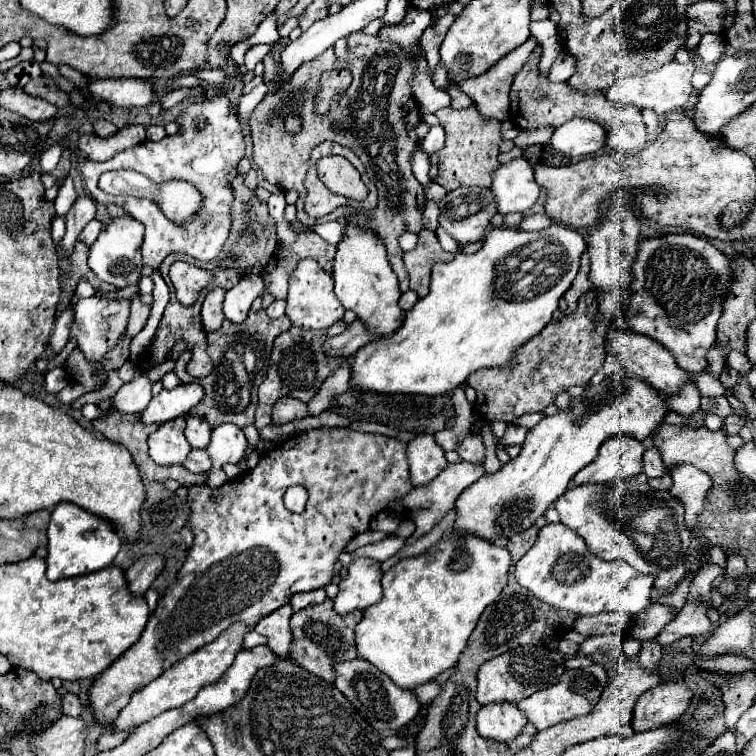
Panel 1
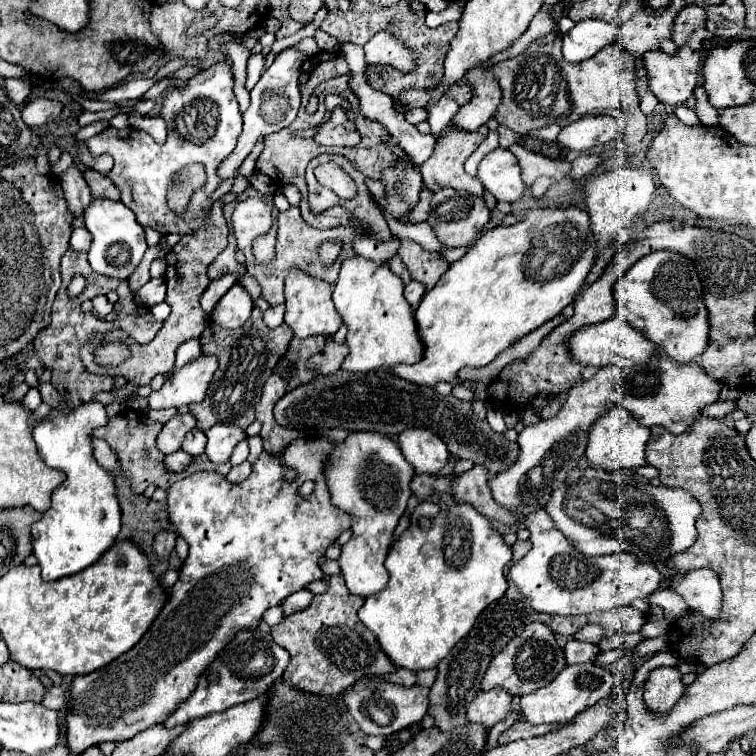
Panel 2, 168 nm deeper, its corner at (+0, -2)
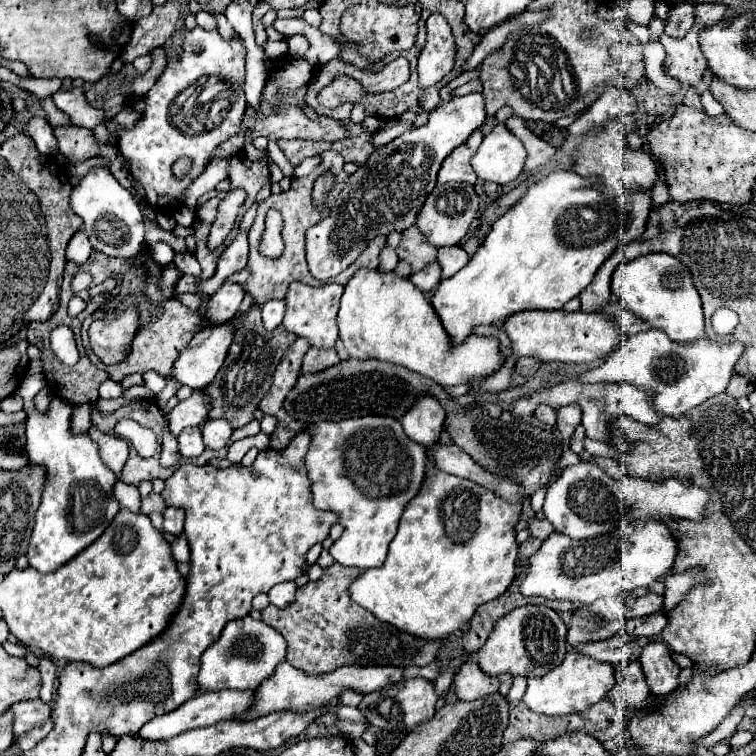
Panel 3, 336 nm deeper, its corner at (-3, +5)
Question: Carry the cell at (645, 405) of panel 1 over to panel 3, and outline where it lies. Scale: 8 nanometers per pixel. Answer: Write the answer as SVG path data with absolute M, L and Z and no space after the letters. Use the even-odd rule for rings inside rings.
M648 328L626 338L602 366L578 376L580 382L630 382L642 390L656 390L654 408L660 416L678 418L706 398L722 394L734 374L734 366L744 354L742 342L718 344L706 336L690 344L672 342L662 330Z

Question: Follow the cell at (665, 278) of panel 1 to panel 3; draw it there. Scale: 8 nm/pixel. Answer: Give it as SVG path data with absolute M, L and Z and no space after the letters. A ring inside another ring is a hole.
M646 254L618 266L612 275L611 290L638 318L670 334L674 342L688 344L704 336L702 302L692 284L692 276L688 268L670 254Z

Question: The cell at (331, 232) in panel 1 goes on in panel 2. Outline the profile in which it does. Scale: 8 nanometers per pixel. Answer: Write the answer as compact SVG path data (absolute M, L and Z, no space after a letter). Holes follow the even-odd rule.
M355 235L353 237L353 249L355 249L355 253L363 255L367 259L379 261L379 263L387 263L391 259L391 255L397 253L399 245L401 245L401 239L397 239L397 237L393 237L387 243L371 239L367 235Z

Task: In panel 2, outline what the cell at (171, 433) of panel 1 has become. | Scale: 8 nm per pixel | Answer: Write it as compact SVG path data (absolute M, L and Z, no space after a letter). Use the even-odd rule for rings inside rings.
M185 413L185 415L175 415L173 419L169 419L159 437L157 437L157 449L163 453L163 455L171 455L175 451L181 449L183 445L183 439L185 439L185 433L189 429L195 427L195 417L191 413Z

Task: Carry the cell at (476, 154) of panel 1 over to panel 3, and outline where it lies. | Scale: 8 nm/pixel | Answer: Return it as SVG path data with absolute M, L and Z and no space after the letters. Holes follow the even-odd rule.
M478 130L464 144L460 144L456 150L452 150L452 154L442 162L442 168L440 168L440 174L438 174L438 184L448 184L448 182L474 184L476 174L470 166L470 158L478 150L480 142L482 142L482 134Z

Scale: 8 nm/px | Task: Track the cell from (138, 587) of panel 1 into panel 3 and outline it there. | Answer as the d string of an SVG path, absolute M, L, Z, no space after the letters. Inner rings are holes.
M168 506L164 510L164 532L182 534L182 530L184 530L184 510Z

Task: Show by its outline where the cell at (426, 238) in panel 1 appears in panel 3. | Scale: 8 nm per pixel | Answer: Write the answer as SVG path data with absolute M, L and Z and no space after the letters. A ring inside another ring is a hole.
M410 226L406 232L402 232L402 240L396 248L396 254L400 260L406 260L412 268L412 272L422 270L426 264L436 260L436 246L430 246L426 238L420 234L416 226Z

